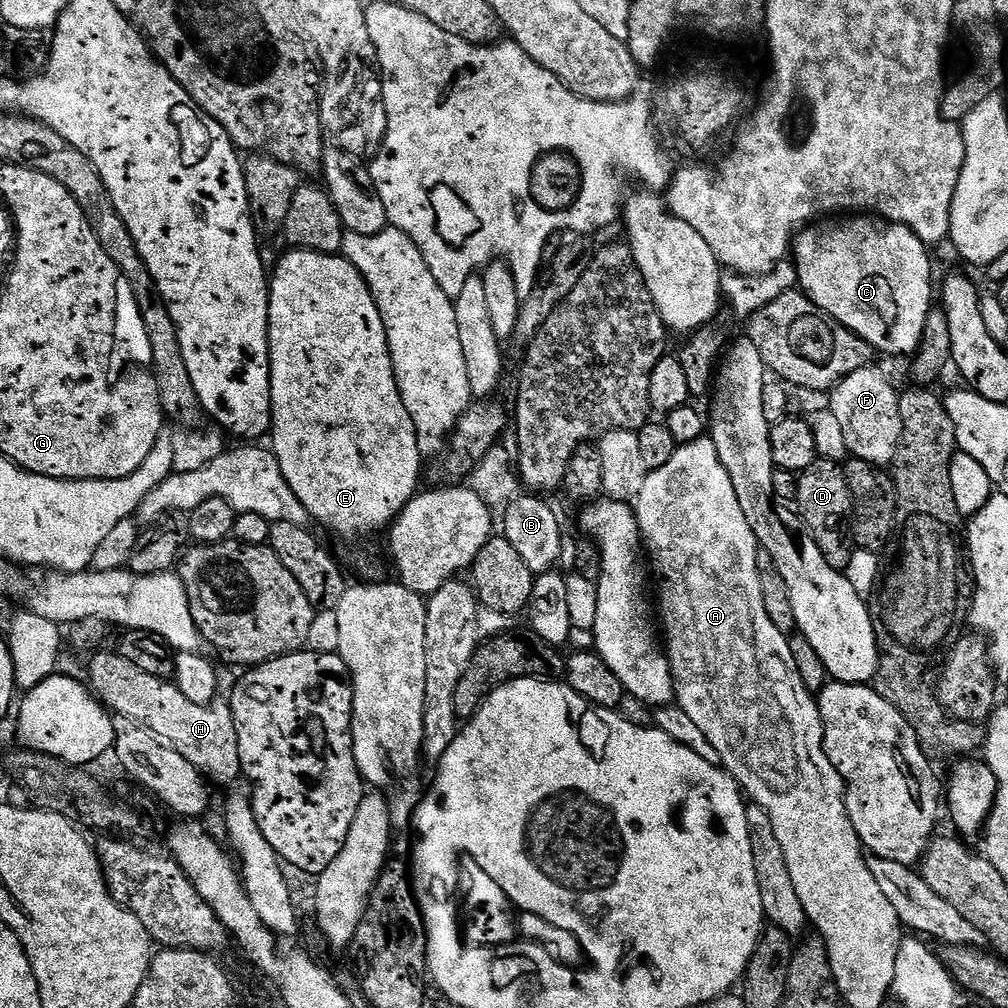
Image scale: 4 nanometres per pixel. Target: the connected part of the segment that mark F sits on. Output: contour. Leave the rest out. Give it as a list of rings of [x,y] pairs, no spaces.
[[[869,366],[856,370],[831,389],[830,410],[842,426],[849,457],[857,456],[864,464],[887,469],[896,463],[904,423],[900,409],[900,392],[888,381],[887,374],[876,367]]]

